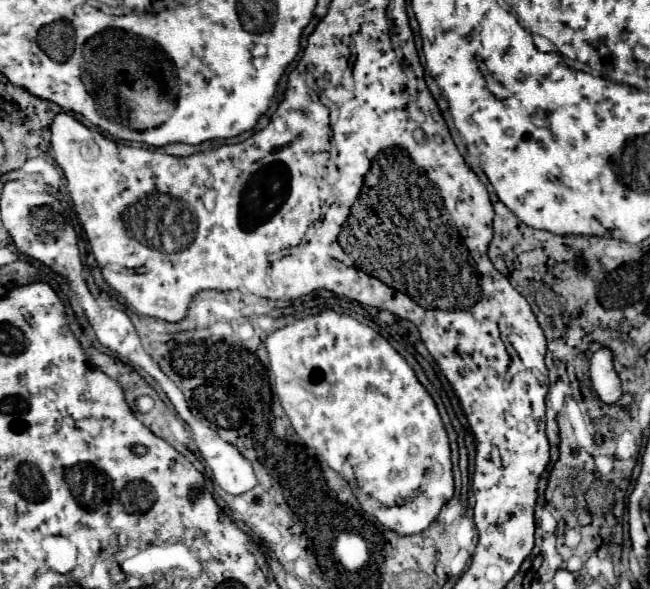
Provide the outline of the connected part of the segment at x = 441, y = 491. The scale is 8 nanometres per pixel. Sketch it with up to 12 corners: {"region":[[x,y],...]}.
{"region":[[370,326],[264,340],[292,428],[400,536],[454,496],[444,422]]}

